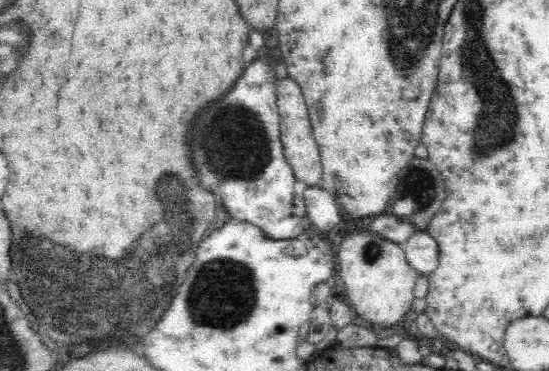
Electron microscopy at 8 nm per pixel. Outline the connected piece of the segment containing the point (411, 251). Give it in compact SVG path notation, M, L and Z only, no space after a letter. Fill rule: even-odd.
M427 232L411 235L401 247L411 267L420 275L428 276L438 266L438 245Z

